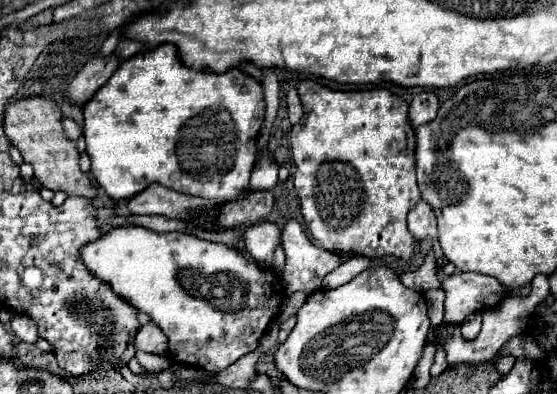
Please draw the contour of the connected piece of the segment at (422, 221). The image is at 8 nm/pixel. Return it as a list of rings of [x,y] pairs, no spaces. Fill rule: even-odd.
[[[423,200],[409,212],[407,224],[409,224],[409,232],[413,234],[413,238],[417,242],[421,242],[425,238],[431,238],[433,240],[437,236],[435,214],[431,212],[431,206],[429,204],[423,204]]]

